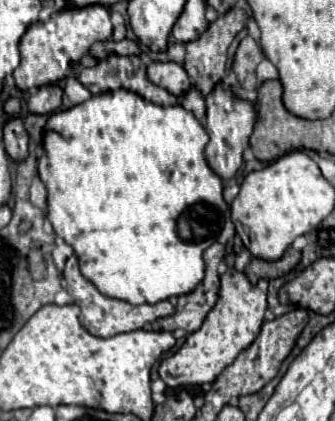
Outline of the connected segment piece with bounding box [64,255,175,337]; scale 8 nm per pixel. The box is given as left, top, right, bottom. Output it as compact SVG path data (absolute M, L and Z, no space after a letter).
M74 255L66 261L64 279L66 279L66 291L72 295L72 303L80 307L82 327L96 337L112 337L112 335L118 335L118 333L142 329L146 323L152 323L152 321L166 317L166 315L172 315L175 311L175 306L170 301L160 301L160 303L154 303L154 305L148 305L148 303L132 305L128 301L120 301L120 299L112 299L112 297L102 295L86 277L82 277L82 273L78 269L78 259Z

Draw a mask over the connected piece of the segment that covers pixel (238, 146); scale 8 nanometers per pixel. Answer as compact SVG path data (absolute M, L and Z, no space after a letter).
M226 83L216 85L216 89L206 97L206 109L208 109L208 145L206 145L206 161L210 169L220 179L230 179L242 165L242 151L248 147L248 139L254 129L256 121L256 107L244 99L236 99Z

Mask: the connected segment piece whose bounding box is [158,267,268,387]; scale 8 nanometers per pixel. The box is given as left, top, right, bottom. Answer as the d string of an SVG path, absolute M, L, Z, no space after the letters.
M232 267L224 275L220 275L220 291L216 305L206 315L202 327L190 333L184 345L172 357L166 357L160 363L160 379L168 387L212 383L222 373L222 369L230 365L236 359L236 355L242 349L246 349L260 333L260 327L264 323L264 311L268 307L266 289L268 279L260 279L256 285L250 285L246 275Z

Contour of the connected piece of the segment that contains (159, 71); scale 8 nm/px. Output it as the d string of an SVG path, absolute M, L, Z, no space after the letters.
M154 61L148 65L148 77L154 85L166 89L168 93L180 97L184 93L190 91L190 79L188 79L188 73L184 71L182 65L178 63L160 63L160 61Z

